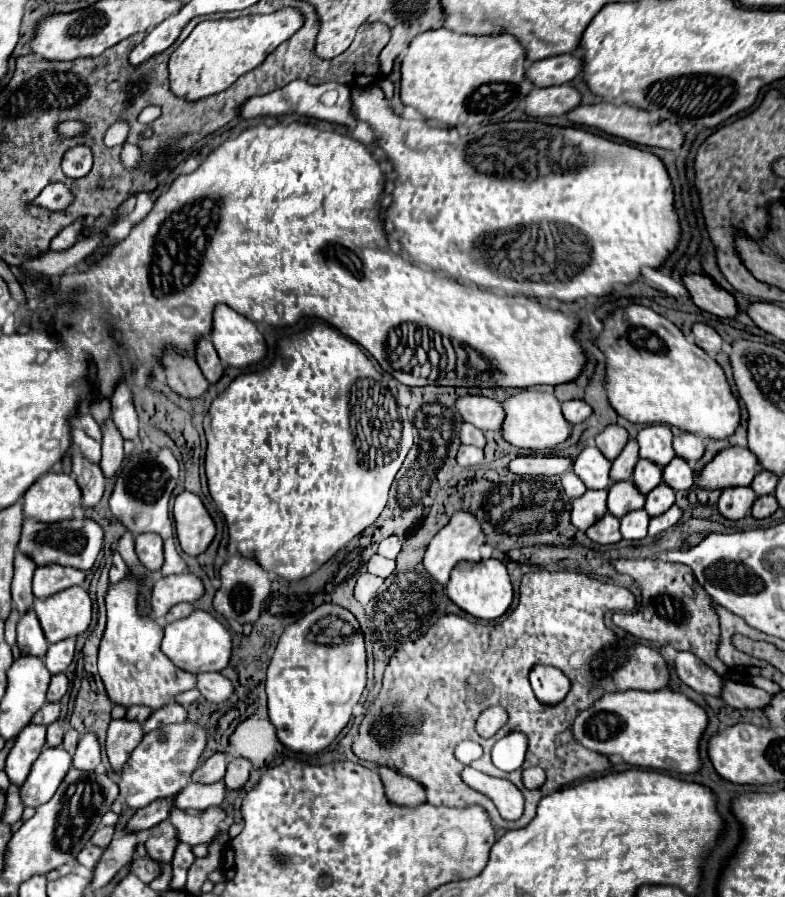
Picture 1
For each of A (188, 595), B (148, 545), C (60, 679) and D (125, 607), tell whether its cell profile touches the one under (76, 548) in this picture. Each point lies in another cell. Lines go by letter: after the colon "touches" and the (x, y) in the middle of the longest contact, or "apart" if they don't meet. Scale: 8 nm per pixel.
A: apart
B: apart
C: apart
D: apart

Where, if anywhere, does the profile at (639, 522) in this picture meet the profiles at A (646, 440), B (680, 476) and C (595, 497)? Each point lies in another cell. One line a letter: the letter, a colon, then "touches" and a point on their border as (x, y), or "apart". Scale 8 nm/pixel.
A: apart
B: apart
C: apart

